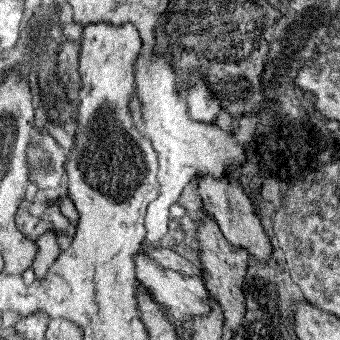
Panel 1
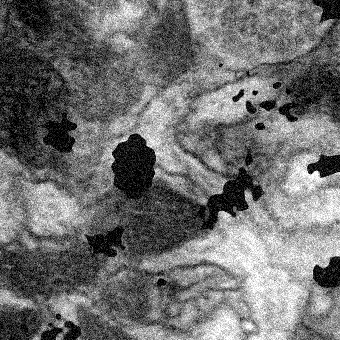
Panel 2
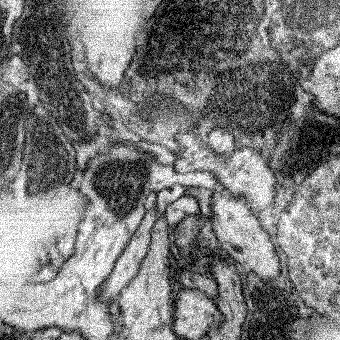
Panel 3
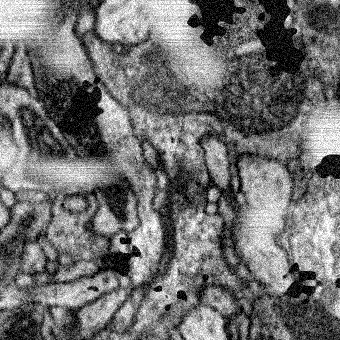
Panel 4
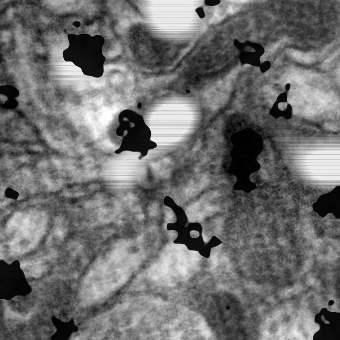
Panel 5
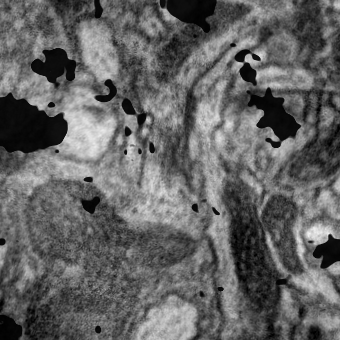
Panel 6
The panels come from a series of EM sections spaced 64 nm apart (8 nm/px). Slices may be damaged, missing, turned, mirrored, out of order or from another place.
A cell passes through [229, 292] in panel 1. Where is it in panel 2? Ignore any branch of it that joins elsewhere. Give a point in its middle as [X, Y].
[316, 129]

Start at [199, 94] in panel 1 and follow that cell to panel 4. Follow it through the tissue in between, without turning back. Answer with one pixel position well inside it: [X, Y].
[218, 161]

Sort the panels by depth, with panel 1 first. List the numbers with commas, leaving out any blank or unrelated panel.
1, 2, 3, 5, 4, 6

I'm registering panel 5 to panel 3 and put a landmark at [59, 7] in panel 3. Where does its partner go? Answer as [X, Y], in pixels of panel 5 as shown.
[307, 32]

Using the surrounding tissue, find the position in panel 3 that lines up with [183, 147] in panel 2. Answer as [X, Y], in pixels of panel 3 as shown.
[190, 187]

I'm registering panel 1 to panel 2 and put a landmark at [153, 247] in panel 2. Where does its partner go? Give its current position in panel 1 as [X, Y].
[89, 177]

